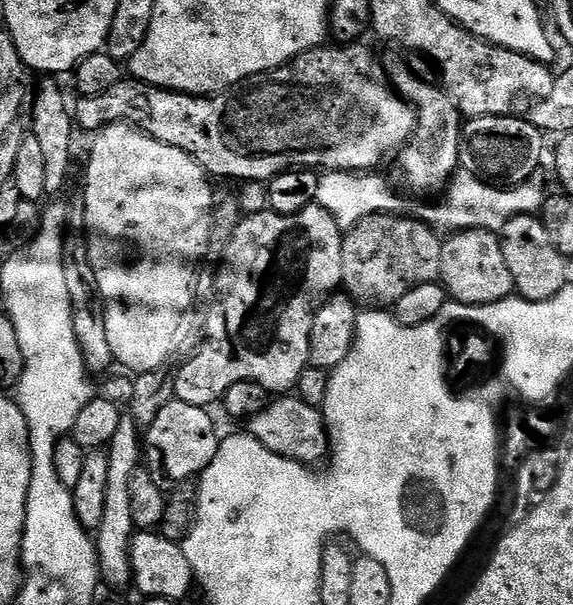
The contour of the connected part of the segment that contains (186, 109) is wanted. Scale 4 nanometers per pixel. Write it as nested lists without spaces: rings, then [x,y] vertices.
[[[327,43],[297,55],[281,67],[246,77],[237,87],[210,95],[179,93],[175,89],[158,89],[146,81],[120,79],[109,91],[92,97],[80,96],[75,120],[80,130],[98,131],[120,123],[134,125],[153,139],[188,153],[212,178],[236,177],[239,183],[266,183],[290,169],[341,173],[375,171],[390,153],[398,154],[414,138],[417,109],[399,96],[378,55],[363,44]]]

